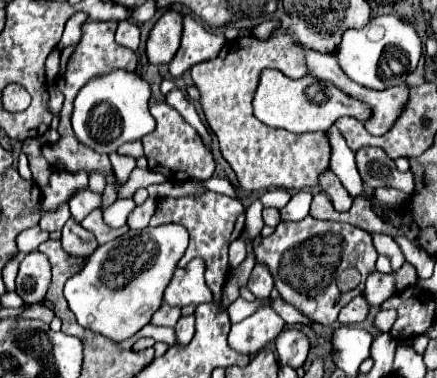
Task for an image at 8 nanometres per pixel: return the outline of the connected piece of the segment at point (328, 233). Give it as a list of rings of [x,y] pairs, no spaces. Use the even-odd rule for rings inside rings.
[[[311,215],[297,223],[281,221],[269,237],[253,243],[253,253],[255,263],[269,269],[279,295],[303,315],[321,325],[333,325],[339,311],[355,295],[363,293],[365,277],[375,269],[377,259],[371,235],[367,235],[363,229],[357,229],[349,223],[321,221]],[[347,267],[355,267],[361,273],[361,283],[353,291],[341,293],[337,289],[337,275]]]

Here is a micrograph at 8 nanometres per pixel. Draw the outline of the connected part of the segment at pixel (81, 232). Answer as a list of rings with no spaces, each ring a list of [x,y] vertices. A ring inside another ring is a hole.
[[[69,219],[63,227],[61,245],[63,245],[65,253],[69,253],[69,255],[89,257],[97,247],[97,239],[91,231],[83,229],[79,223],[71,223],[71,219]]]

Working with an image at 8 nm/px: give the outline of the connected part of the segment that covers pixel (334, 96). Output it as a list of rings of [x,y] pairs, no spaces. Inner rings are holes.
[[[265,69],[259,77],[259,87],[253,97],[253,115],[269,127],[287,129],[291,133],[311,133],[311,131],[327,131],[343,115],[351,115],[365,121],[369,117],[369,111],[367,107],[363,107],[363,103],[351,99],[349,95],[343,95],[343,91],[339,91],[335,85],[323,83],[313,75],[305,75],[301,79],[289,79],[277,69]],[[307,87],[313,87],[313,91],[315,87],[321,87],[323,95],[307,93]]]

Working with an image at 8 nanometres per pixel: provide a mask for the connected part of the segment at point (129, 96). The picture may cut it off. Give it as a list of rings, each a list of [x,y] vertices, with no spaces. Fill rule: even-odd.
[[[113,71],[99,79],[91,79],[77,99],[73,109],[73,131],[79,143],[95,153],[115,153],[123,143],[137,141],[155,129],[155,119],[149,113],[149,85],[137,73]]]

